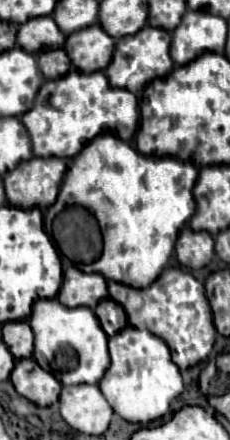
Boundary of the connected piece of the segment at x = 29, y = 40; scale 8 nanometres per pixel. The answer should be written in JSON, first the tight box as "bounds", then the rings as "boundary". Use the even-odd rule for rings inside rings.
{"bounds":[16,16,66,54],"boundary":[[[40,16],[32,18],[26,24],[20,26],[16,42],[20,48],[32,54],[40,54],[48,48],[62,48],[66,36],[56,28],[56,22],[52,16]]]}

